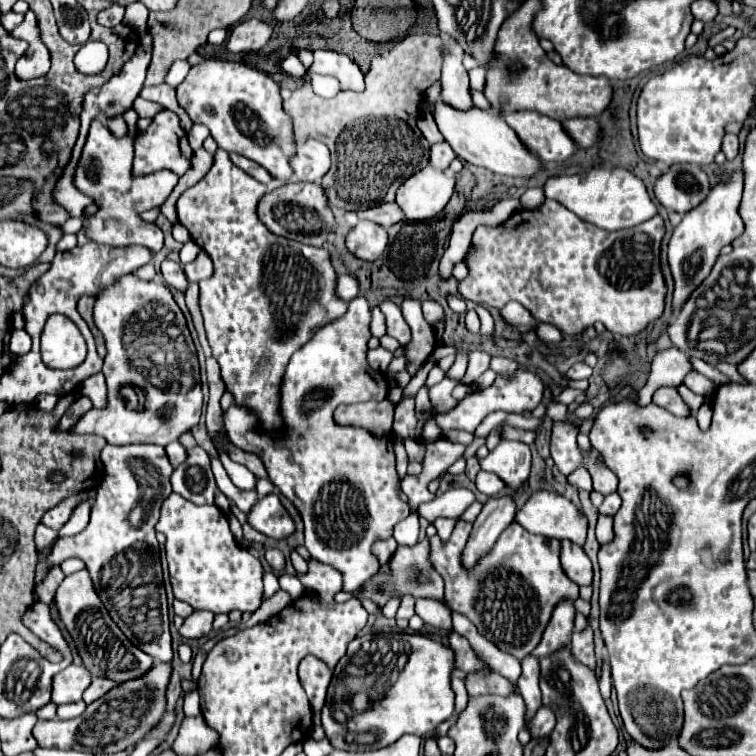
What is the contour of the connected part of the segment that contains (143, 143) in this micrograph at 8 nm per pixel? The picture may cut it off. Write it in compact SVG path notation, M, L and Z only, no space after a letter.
M161 110L153 116L149 128L135 136L135 162L133 162L133 174L151 174L157 170L171 170L177 176L183 176L187 172L187 166L191 166L193 150L187 142L185 130L179 126L177 114L171 110Z

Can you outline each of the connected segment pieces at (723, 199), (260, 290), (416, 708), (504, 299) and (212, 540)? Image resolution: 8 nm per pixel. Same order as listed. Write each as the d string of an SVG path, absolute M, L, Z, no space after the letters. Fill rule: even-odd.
M733 170L725 180L711 186L707 198L691 212L687 212L681 224L675 228L669 240L669 266L675 278L673 308L679 312L687 296L705 280L711 266L715 264L719 250L731 244L739 234L743 234L743 220L739 216L739 202L743 194L743 170Z
M217 150L213 168L209 170L207 178L181 194L177 202L177 214L181 224L191 232L191 238L211 256L215 264L215 274L199 282L199 304L213 358L221 366L221 378L227 390L235 396L235 402L255 408L261 426L267 432L273 432L281 424L279 380L291 354L299 350L327 322L341 318L347 310L347 304L335 296L335 270L327 250L275 236L257 220L255 208L265 192L265 184L235 168L225 150Z
M399 630L373 632L357 636L349 644L345 658L375 662L369 662L369 676L367 680L361 680L361 692L347 692L341 686L333 686L343 692L335 698L347 698L347 702L327 702L321 714L325 734L333 748L361 752L369 748L379 750L383 746L391 746L403 734L425 738L437 728L437 724L453 714L453 690L449 678L455 664L451 648L443 646L441 642ZM381 670L385 670L385 682L371 678L371 672L373 676L377 676L381 674Z
M545 200L537 210L525 210L525 222L521 222L519 216L521 214L515 214L503 224L479 226L475 230L475 252L469 256L469 276L457 286L465 300L489 308L503 308L507 302L515 300L523 304L535 320L553 324L567 334L579 334L583 328L603 322L615 336L635 336L661 318L667 284L659 258L661 238L665 234L663 218L659 214L635 228L617 232L599 230L597 226L579 220L555 200Z
M171 494L161 504L157 530L167 534L165 550L177 600L213 614L231 610L255 612L259 608L263 596L263 566L259 558L237 546L227 516L217 506L195 506L183 496Z

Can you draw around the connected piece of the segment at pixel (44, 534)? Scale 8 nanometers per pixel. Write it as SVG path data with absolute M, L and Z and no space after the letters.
M43 524L37 526L37 530L35 530L35 544L37 544L37 548L41 548L41 546L45 548L49 542L55 542L55 538L57 538L55 530L51 530L51 528L43 526Z

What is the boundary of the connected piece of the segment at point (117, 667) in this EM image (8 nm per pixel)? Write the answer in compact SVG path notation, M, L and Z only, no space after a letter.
M87 570L65 576L65 580L59 584L55 592L55 608L59 612L61 622L65 624L65 630L75 642L77 654L81 656L83 664L87 666L87 670L91 670L93 676L125 682L143 676L155 664L155 660L149 654L143 654L143 650L139 650L137 646L133 646L127 640L127 636L119 630L119 626L111 620L109 612L105 610L93 588Z

